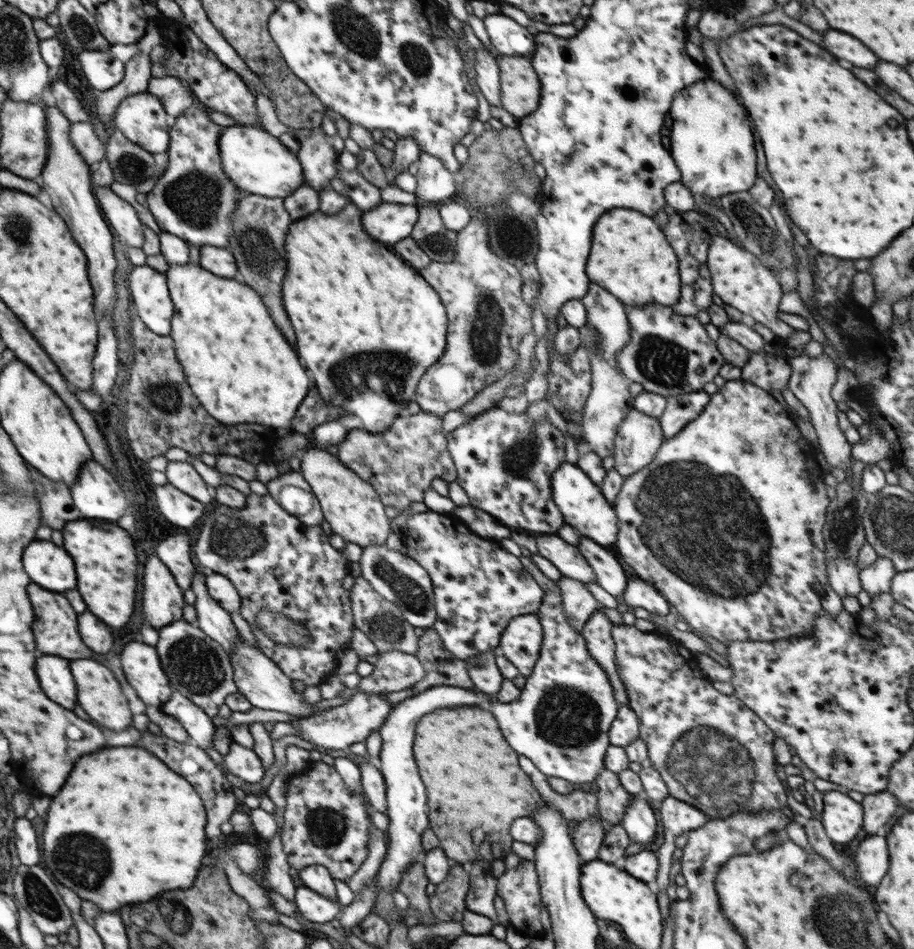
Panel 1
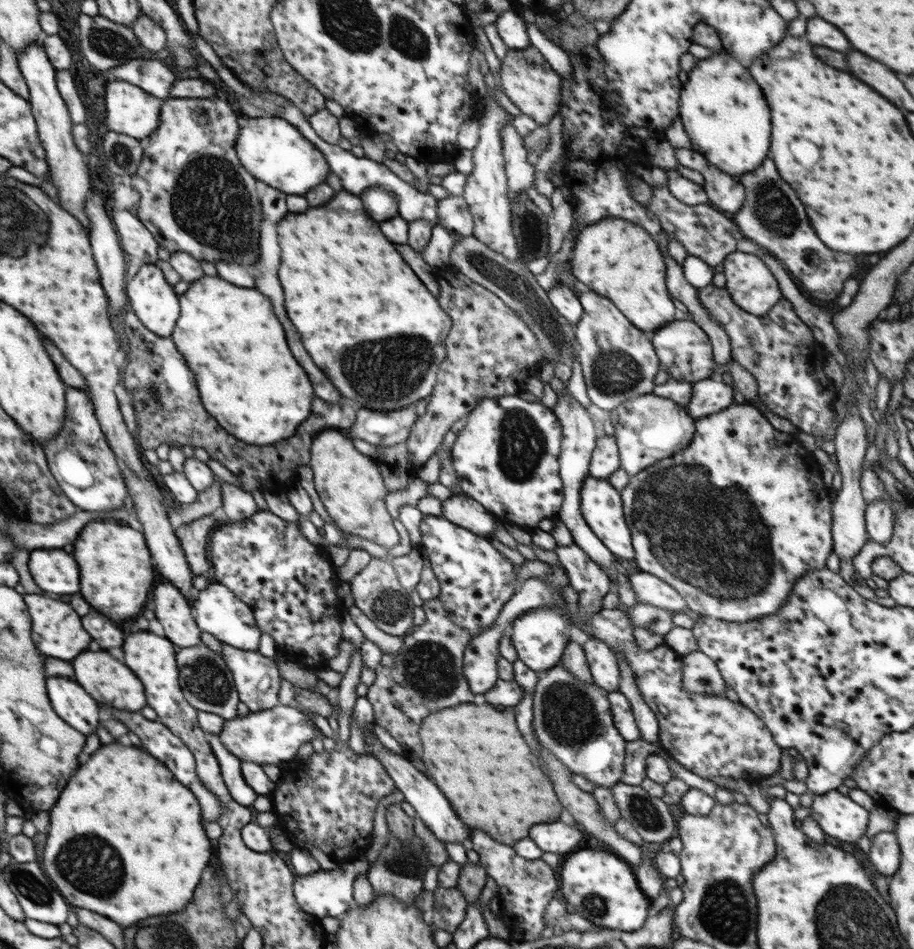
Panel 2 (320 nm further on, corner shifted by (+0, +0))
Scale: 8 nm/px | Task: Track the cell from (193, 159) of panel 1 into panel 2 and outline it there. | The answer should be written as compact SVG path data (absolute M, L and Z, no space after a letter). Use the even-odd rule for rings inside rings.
M212 98L166 99L158 130L145 142L142 164L127 181L140 193L138 217L168 252L187 252L196 260L226 260L236 264L254 264L258 258L258 238L262 224L262 206L256 192L256 180L244 169L236 150L239 133L237 113L227 101Z

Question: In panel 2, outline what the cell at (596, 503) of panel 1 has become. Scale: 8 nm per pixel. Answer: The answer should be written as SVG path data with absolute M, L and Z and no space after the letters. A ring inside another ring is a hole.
M593 476L585 478L581 490L580 510L592 532L597 534L616 557L635 560L632 533L625 521L621 494L610 484L610 481Z

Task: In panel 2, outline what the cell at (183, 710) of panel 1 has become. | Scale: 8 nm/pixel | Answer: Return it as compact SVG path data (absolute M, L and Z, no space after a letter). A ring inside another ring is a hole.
M207 733L207 739L220 763L223 782L231 798L252 809L252 803L259 795L245 782L241 760L224 748L217 734Z

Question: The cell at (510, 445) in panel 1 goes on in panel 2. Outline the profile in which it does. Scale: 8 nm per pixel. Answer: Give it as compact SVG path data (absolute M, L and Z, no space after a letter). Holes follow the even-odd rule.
M519 395L480 399L467 414L465 428L457 434L451 449L452 466L462 493L479 502L496 520L516 524L530 531L544 518L552 519L563 505L563 482L559 473L562 429L555 412L537 400L529 402Z

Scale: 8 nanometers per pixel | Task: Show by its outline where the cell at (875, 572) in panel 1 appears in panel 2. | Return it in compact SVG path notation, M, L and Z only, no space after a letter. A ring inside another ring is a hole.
M880 499L867 504L865 527L868 538L884 544L893 533L894 516L888 499Z

